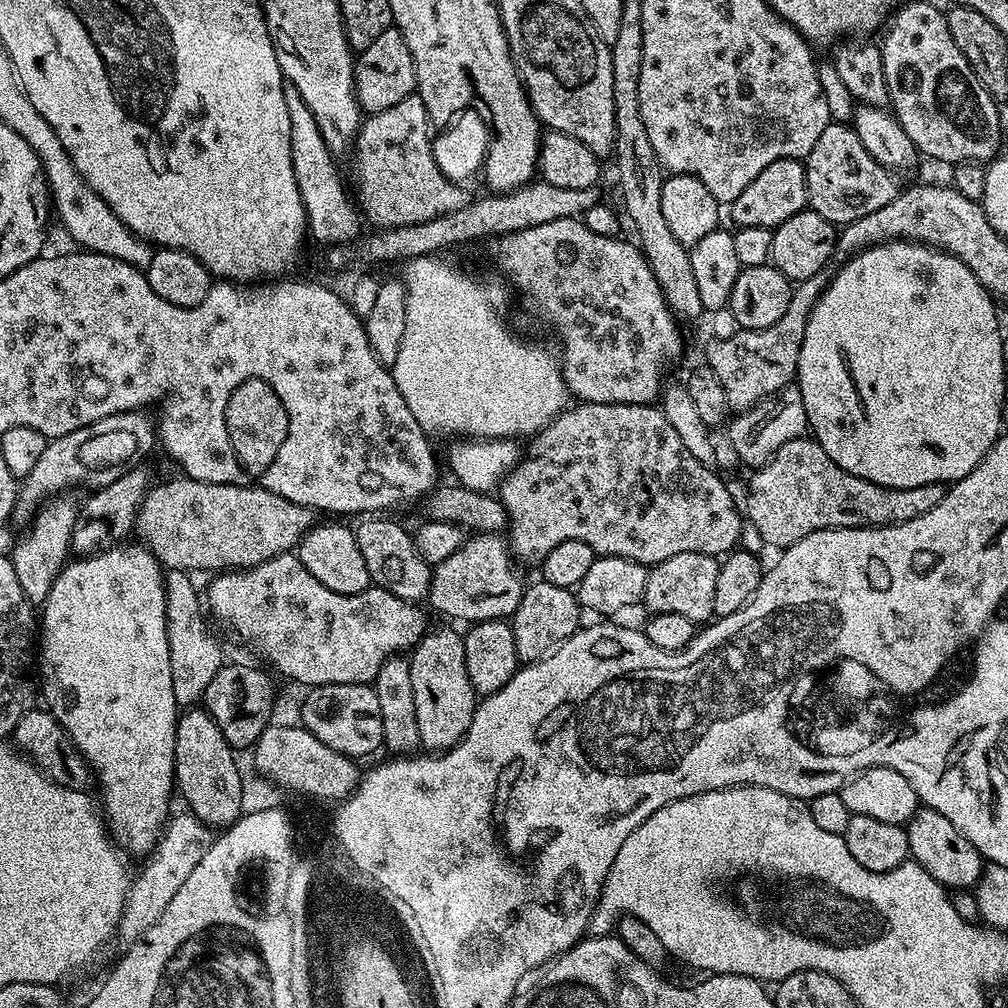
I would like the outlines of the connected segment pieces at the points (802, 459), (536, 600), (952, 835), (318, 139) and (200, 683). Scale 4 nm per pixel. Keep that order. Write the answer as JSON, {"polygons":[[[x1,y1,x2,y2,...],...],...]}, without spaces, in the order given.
{"polygons":[[[814,438,786,442,786,446,779,448,771,460,767,460,751,475,752,481,748,484,746,520,756,527,757,534,770,547,776,548,775,550,789,548,794,542,806,538,806,534,827,528,885,528,887,526,884,520,852,520,852,516,848,516,848,512,864,512,864,508,872,508,874,482,842,470,842,466,838,466,838,462,834,462,834,458,830,458,830,454,826,454,826,450,822,450,822,446]],[[542,578,537,584,529,583,518,602,518,610,510,623,514,634,514,650,518,654,520,664,532,664,535,660,545,660,563,640,569,640,582,627,580,621,582,609,571,588,554,586]],[[917,807,916,813,908,819,908,855,930,878,934,878,945,890,968,890,977,885,985,861,980,852,954,827,954,822,933,808]],[[285,83,284,97,286,98,286,110,290,110,290,150,292,151,292,161,294,162,294,178,298,182,298,190,302,194,302,202,306,210,306,218,308,219,308,232,316,240,321,240,324,246,348,246,353,242,352,239,356,235,359,237,361,217,358,215,357,205,354,203,353,197,344,189,344,184,340,181,340,172,336,169,334,154,326,146,326,142,322,136,322,130,318,128,318,122,314,118,314,114,310,112,310,106,306,106,306,102,302,102,302,94,298,94,298,90,290,83]],[[168,578,164,581,166,593,164,609,168,619,170,674,174,682,174,698,177,705,180,706,195,705,203,697,206,686,210,686,214,674,218,674,218,670,226,663,224,652,220,649,221,641,216,636,208,640,208,631,204,632,210,624,204,618,201,597,200,600,196,597,196,588,188,580,191,579]]]}

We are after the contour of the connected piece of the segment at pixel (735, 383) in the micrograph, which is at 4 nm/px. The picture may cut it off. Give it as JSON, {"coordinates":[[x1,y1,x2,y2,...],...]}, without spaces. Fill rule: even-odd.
{"coordinates":[[824,269,812,278,799,281,792,289,790,306,773,326,739,329,736,334,718,338,707,346,705,363,714,370,726,390,727,404,731,411,738,414,744,412,793,383,806,322,831,277,831,273]]}

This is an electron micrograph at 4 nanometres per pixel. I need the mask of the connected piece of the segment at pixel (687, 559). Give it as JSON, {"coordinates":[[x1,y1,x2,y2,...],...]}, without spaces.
{"coordinates":[[697,552,674,554,674,558,651,565,646,578,643,607,648,607,652,614,682,614,689,622,711,621,714,616,714,585,719,569,717,557]]}

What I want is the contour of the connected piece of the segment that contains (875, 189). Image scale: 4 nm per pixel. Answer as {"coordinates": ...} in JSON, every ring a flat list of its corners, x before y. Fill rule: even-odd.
{"coordinates":[[844,122,828,123,803,165,807,207,837,226,853,223,862,218,862,214,871,214,873,210,886,206,898,191,897,177,872,157,870,150,862,146,856,131]]}

